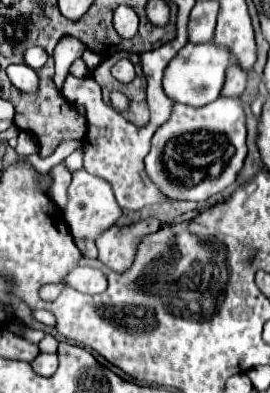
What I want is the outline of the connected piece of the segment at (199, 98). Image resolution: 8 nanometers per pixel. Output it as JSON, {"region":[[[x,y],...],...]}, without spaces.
{"region":[[[188,41],[178,51],[178,55],[170,61],[170,65],[166,69],[164,91],[176,103],[184,103],[184,105],[192,105],[192,107],[208,105],[210,101],[220,97],[220,91],[222,91],[222,85],[224,85],[224,73],[226,73],[226,67],[232,63],[232,59],[234,57],[226,47],[220,47],[212,41],[208,41],[208,43]]]}

